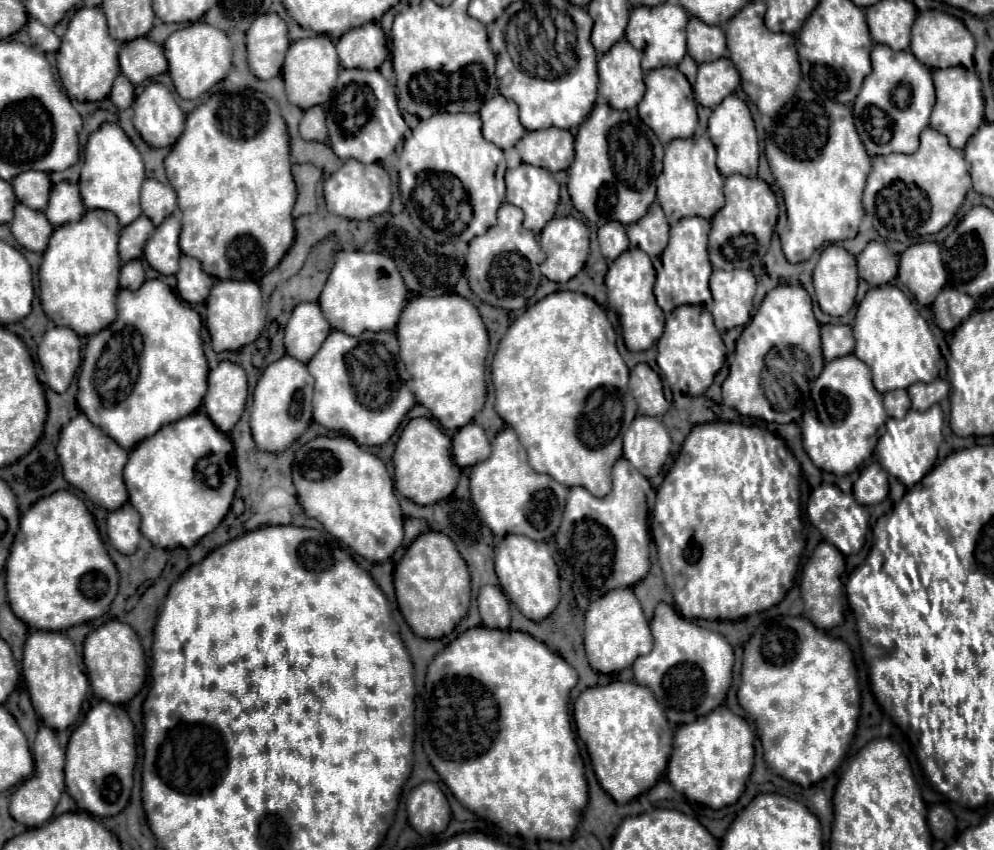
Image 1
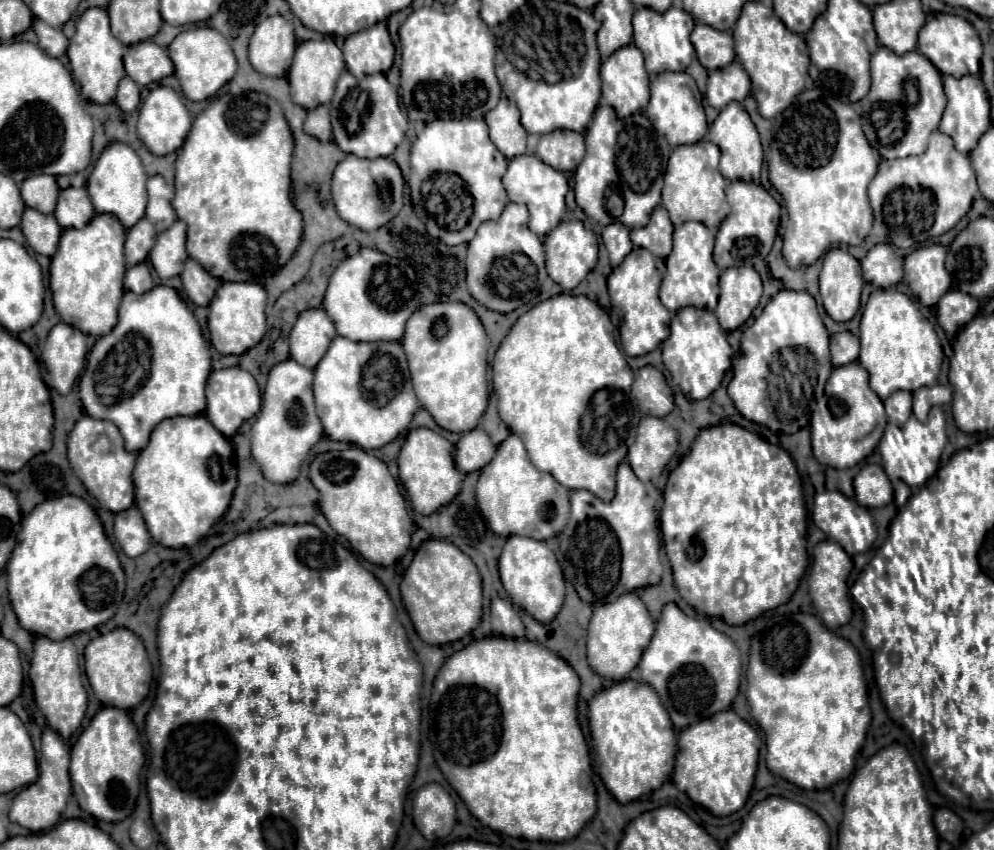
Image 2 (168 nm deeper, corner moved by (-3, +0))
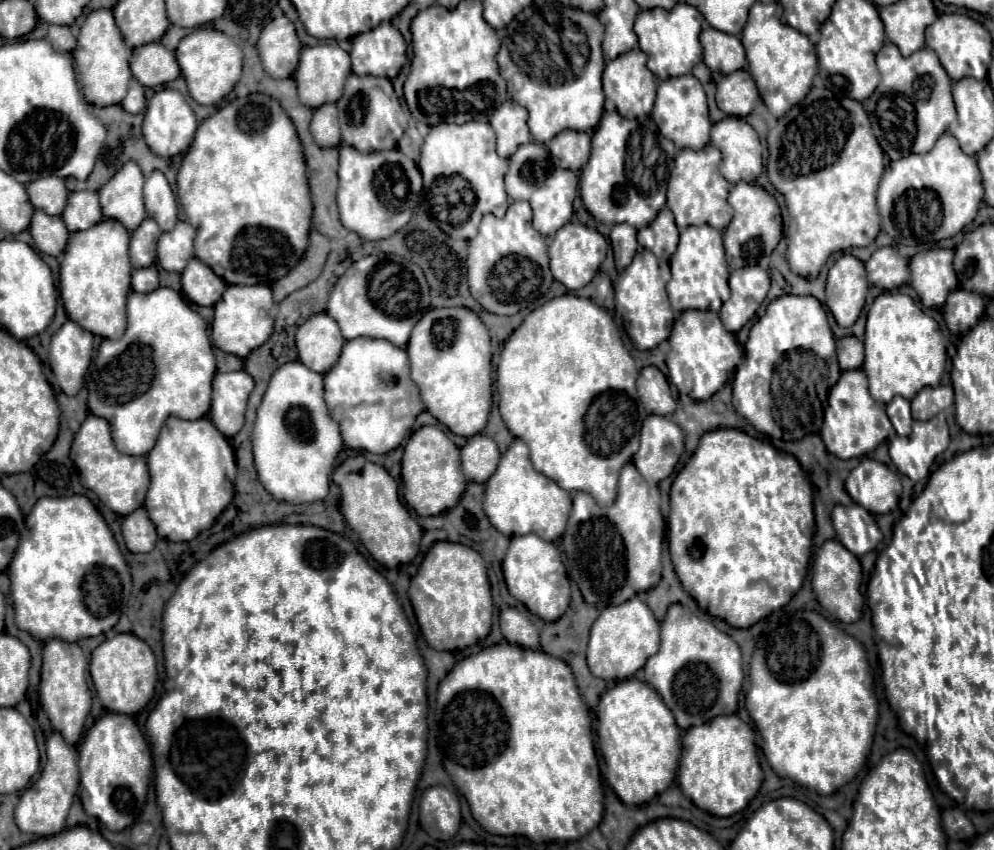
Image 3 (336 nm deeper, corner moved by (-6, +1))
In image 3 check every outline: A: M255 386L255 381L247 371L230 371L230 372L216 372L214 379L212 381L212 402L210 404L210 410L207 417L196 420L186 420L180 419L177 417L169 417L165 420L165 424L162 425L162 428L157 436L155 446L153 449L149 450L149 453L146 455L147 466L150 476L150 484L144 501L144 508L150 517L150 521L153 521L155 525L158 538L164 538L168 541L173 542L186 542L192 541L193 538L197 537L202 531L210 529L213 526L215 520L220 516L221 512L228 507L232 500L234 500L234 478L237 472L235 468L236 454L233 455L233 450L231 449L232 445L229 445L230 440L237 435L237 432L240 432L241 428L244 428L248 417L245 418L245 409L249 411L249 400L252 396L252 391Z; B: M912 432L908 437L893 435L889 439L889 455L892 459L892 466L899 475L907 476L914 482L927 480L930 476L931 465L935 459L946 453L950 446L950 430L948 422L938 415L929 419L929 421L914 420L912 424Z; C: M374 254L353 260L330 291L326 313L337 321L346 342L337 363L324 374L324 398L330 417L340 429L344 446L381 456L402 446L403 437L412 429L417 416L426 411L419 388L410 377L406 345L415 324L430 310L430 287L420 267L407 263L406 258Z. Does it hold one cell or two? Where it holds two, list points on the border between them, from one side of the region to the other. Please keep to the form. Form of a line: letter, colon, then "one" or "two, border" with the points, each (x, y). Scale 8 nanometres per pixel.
A: two, border (207, 416), (215, 427), (229, 440)
B: one
C: two, border (346, 341), (357, 336), (372, 336), (374, 338), (384, 338), (397, 346), (405, 348)

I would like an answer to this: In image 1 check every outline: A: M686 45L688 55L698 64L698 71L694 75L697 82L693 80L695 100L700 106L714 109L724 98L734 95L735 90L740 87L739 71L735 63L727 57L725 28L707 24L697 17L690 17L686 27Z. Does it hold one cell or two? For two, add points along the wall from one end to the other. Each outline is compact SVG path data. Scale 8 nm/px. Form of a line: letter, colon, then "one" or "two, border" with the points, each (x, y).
A: two, border (726, 56), (712, 61), (698, 65)

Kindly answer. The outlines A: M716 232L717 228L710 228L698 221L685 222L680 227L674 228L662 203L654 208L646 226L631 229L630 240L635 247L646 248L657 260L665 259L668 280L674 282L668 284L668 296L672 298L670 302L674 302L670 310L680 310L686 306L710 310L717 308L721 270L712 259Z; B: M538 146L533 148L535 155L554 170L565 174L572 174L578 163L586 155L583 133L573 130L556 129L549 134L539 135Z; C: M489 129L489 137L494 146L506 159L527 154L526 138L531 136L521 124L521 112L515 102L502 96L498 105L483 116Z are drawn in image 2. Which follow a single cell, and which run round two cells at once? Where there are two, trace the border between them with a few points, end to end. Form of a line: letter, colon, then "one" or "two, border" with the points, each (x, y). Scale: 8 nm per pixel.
A: two, border (674, 228), (672, 230), (672, 249), (664, 258)
B: one
C: one

